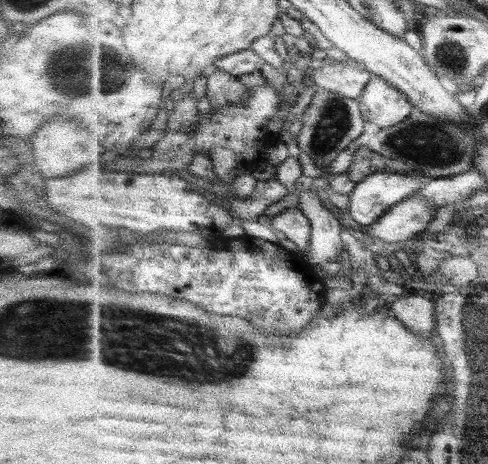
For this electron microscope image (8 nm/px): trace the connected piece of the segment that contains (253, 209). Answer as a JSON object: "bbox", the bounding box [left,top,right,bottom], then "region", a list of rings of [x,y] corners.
{"bbox":[230,177,289,222],"region":[[[273,177],[266,181],[258,181],[253,194],[245,200],[235,198],[230,201],[230,208],[232,214],[241,221],[257,222],[259,216],[263,216],[271,204],[279,202],[287,194],[289,190]]]}

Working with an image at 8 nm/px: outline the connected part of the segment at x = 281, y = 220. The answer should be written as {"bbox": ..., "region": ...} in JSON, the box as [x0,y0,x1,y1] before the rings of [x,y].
{"bbox":[271,206,312,258],"region":[[[297,206],[285,209],[271,219],[272,227],[282,232],[299,250],[299,254],[306,258],[309,239],[312,233],[312,224],[309,218]]]}

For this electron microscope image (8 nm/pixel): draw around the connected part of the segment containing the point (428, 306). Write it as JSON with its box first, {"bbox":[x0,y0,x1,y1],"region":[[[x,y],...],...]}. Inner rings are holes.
{"bbox":[391,295,436,338],"region":[[[420,295],[399,296],[392,303],[391,311],[413,334],[423,338],[431,337],[431,330],[435,326],[436,306],[429,298]]]}

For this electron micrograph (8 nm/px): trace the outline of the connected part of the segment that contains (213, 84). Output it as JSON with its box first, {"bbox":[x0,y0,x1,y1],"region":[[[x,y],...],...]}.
{"bbox":[206,69,250,109],"region":[[[219,69],[211,71],[206,86],[206,97],[212,107],[224,109],[237,106],[244,101],[250,92],[237,77]]]}

